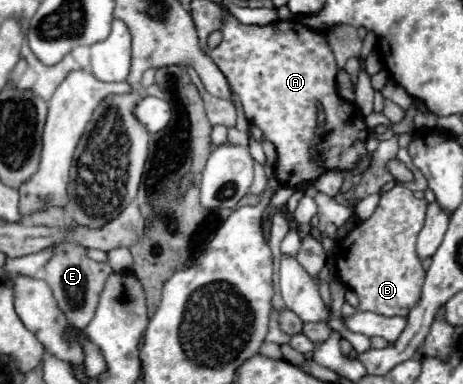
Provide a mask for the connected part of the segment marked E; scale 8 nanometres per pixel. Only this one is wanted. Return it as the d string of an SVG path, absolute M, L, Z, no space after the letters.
M58 244L54 246L54 250L54 258L44 266L44 280L52 288L52 294L66 318L78 330L84 330L94 316L94 310L98 306L98 294L102 292L106 276L112 272L112 268L106 262L90 260L86 256L86 248L78 244Z

